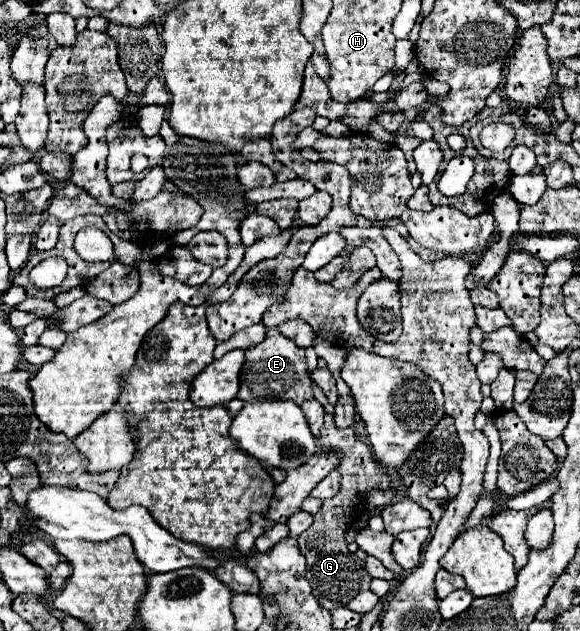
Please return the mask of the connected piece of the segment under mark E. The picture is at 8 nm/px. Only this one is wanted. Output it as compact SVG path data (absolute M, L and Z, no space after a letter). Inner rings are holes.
M269 329L267 339L263 343L259 343L257 347L249 347L245 351L245 365L241 371L241 387L237 397L243 401L291 399L297 405L301 405L307 399L313 399L311 379L307 375L305 351L287 337L283 337L277 329Z

